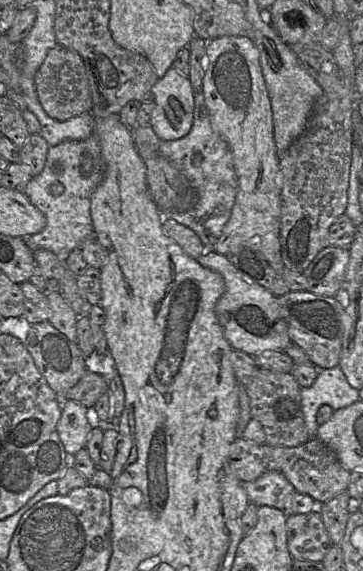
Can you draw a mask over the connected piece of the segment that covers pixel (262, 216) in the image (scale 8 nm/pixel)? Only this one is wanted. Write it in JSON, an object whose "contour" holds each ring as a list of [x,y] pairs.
{"contour":[[[247,35],[222,36],[205,41],[202,91],[212,124],[232,152],[238,178],[238,192],[230,219],[221,237],[214,242],[213,251],[225,256],[234,245],[244,241],[254,243],[275,272],[285,280],[290,291],[306,291],[303,273],[287,269],[280,253],[280,157],[274,141],[272,107],[259,50]]]}

